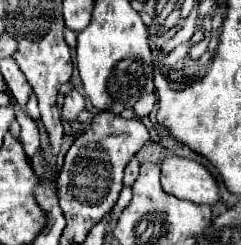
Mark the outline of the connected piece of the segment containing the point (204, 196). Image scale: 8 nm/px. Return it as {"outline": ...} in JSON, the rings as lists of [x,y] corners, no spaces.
{"outline":[[[165,156],[161,162],[161,186],[167,194],[195,204],[213,206],[219,200],[217,180],[195,160]]]}

